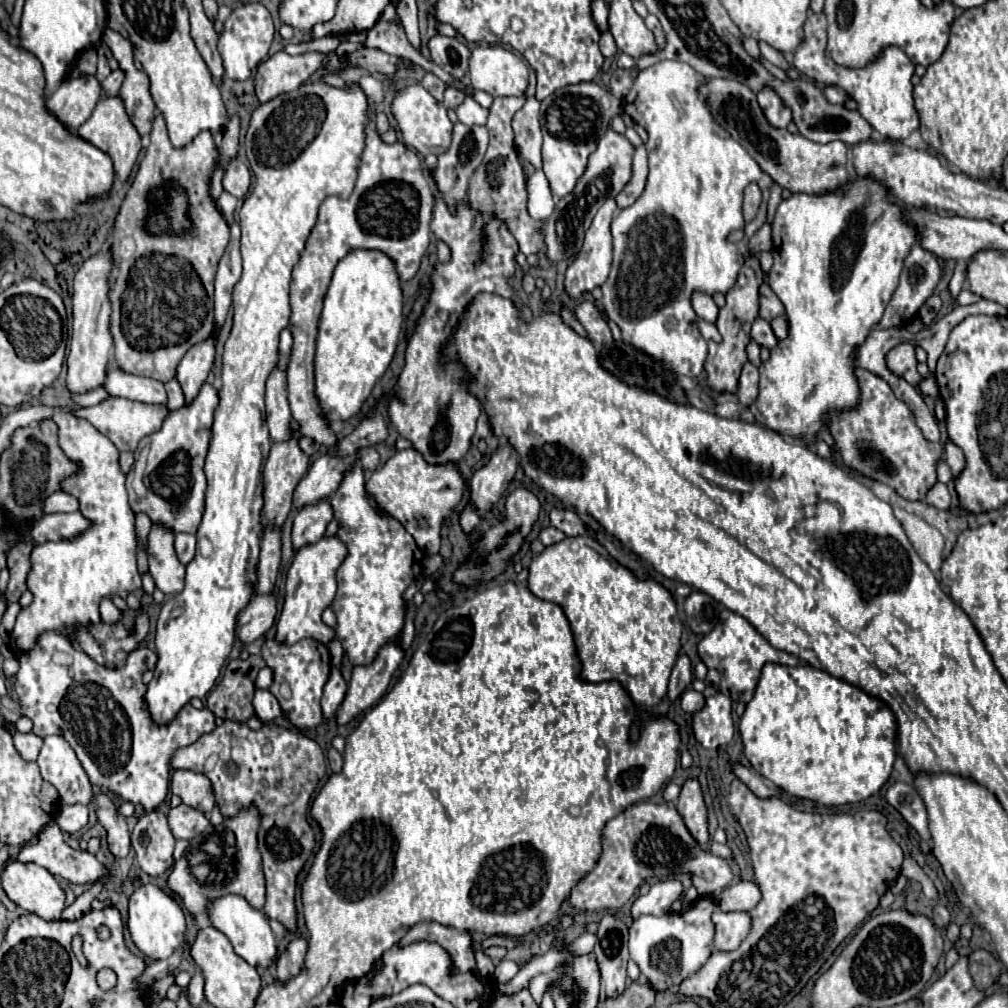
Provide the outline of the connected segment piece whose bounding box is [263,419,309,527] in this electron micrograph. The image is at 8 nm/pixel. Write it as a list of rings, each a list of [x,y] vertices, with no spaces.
[[[291,419],[291,437],[287,441],[281,443],[273,443],[271,445],[271,453],[269,459],[263,467],[263,477],[265,477],[265,505],[263,505],[263,525],[273,523],[277,527],[283,525],[283,521],[287,519],[291,505],[293,505],[293,491],[299,485],[299,481],[303,479],[303,475],[309,469],[309,457],[303,453],[303,449],[299,447],[299,425],[295,419]]]

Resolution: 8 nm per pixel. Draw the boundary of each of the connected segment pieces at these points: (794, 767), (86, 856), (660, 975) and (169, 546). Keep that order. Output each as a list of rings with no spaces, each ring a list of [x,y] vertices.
[[[767,663],[761,671],[753,699],[739,721],[745,757],[753,769],[793,797],[821,805],[857,803],[877,793],[889,779],[895,761],[897,723],[891,709],[861,689],[811,665],[787,667]]]
[[[49,821],[49,825],[45,825],[45,829],[38,835],[37,843],[23,845],[21,851],[17,853],[15,861],[37,863],[37,865],[45,867],[49,873],[53,873],[57,877],[63,877],[63,879],[67,879],[71,883],[93,883],[99,877],[103,877],[103,873],[105,873],[105,867],[95,859],[95,855],[91,855],[87,851],[75,851],[63,841],[61,829],[59,829],[59,825],[55,821]]]
[[[699,897],[695,905],[681,913],[667,913],[661,917],[641,915],[629,927],[629,953],[639,965],[641,973],[657,991],[665,991],[671,985],[679,985],[683,979],[703,967],[713,949],[713,923],[711,913],[715,903]]]
[[[153,523],[147,539],[147,553],[149,553],[149,573],[155,579],[155,585],[165,595],[175,595],[183,589],[185,581],[185,565],[177,559],[175,547],[175,533],[161,525]]]

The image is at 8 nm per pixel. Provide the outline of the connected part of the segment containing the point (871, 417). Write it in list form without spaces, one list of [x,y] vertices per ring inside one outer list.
[[[861,367],[857,369],[857,377],[859,377],[859,387],[861,387],[861,403],[853,411],[833,415],[833,419],[829,421],[829,431],[835,437],[835,451],[843,457],[847,467],[859,471],[861,475],[893,487],[905,499],[923,501],[927,491],[937,483],[937,461],[941,461],[943,457],[943,447],[923,437],[909,405],[905,405],[905,401],[899,401],[893,395],[891,387],[881,377]]]

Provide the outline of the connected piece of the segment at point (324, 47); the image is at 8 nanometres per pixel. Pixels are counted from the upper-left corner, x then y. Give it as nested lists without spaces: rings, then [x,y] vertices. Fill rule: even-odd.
[[[321,37],[321,39],[315,39],[315,41],[311,41],[311,43],[287,45],[285,51],[287,51],[289,55],[297,55],[297,53],[305,53],[305,51],[333,51],[339,43],[341,43],[339,37]]]

